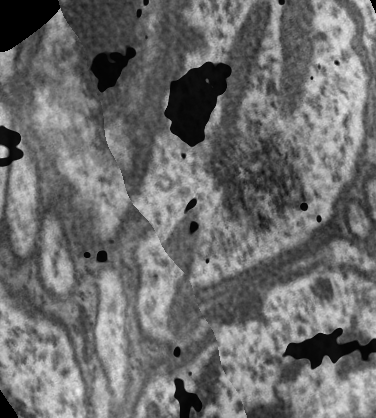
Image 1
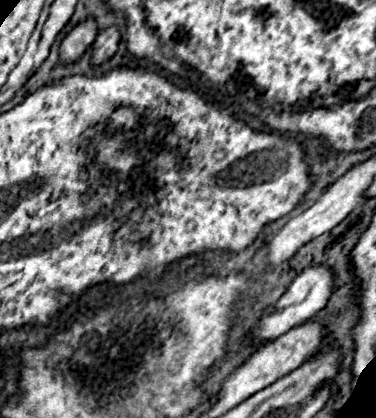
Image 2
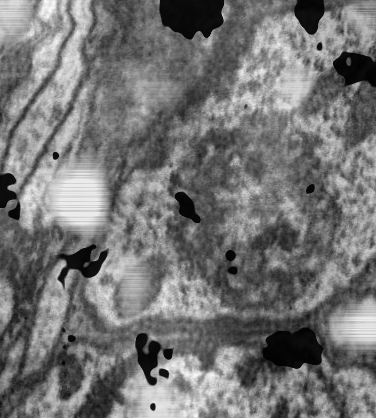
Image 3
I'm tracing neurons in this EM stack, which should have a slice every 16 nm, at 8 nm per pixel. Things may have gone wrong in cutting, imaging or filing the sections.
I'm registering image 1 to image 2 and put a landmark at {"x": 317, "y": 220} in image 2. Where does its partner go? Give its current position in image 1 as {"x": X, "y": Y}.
{"x": 110, "y": 323}

